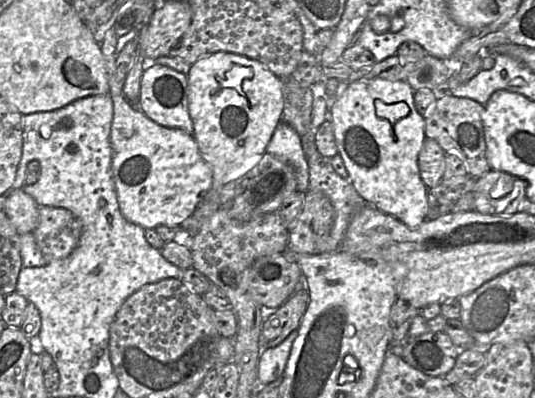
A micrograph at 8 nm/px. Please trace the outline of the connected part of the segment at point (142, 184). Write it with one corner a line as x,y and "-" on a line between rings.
115,29
105,33
100,44
105,62
109,95
113,101
113,121
111,125
110,143
112,148
111,168
117,203
122,215
129,222
143,229
155,229
158,226
180,226
192,215
212,185
212,169
202,158
193,135
180,129
167,128
149,119
142,111
134,107
124,96
123,85
116,72
116,53
118,37

